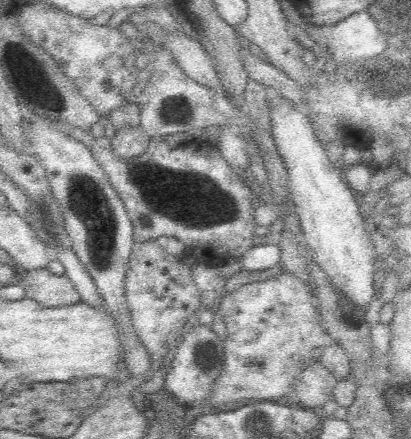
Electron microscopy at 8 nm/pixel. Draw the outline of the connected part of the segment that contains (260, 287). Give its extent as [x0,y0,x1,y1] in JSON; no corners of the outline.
[206,272,326,406]

